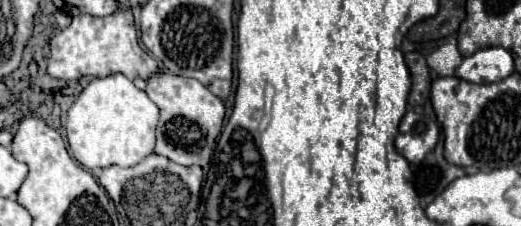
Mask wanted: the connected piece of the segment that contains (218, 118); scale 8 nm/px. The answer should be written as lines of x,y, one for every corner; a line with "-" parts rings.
170,73
154,75
148,79
146,95
160,107
160,123
156,129
156,149
154,153
168,157
178,165
200,165
208,169
212,159
216,139
224,125
224,103
214,93
210,93
202,83
188,77
178,77

